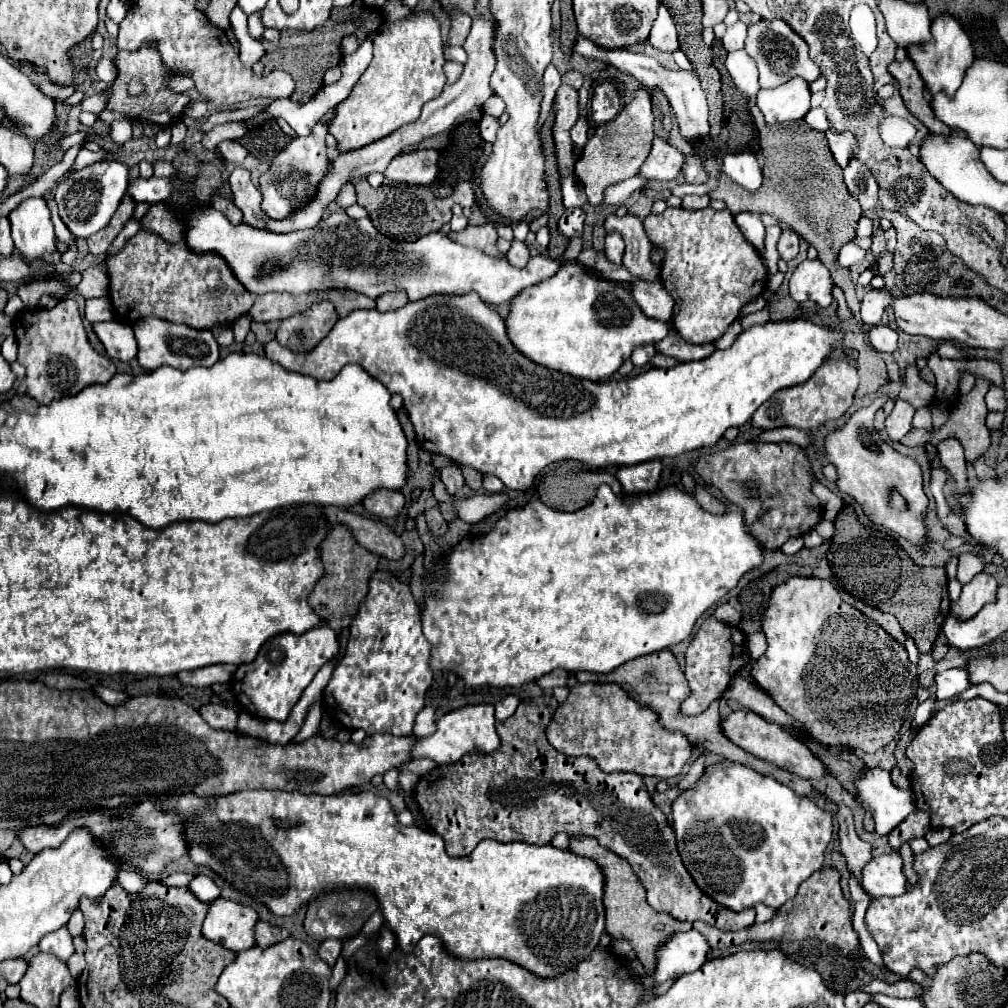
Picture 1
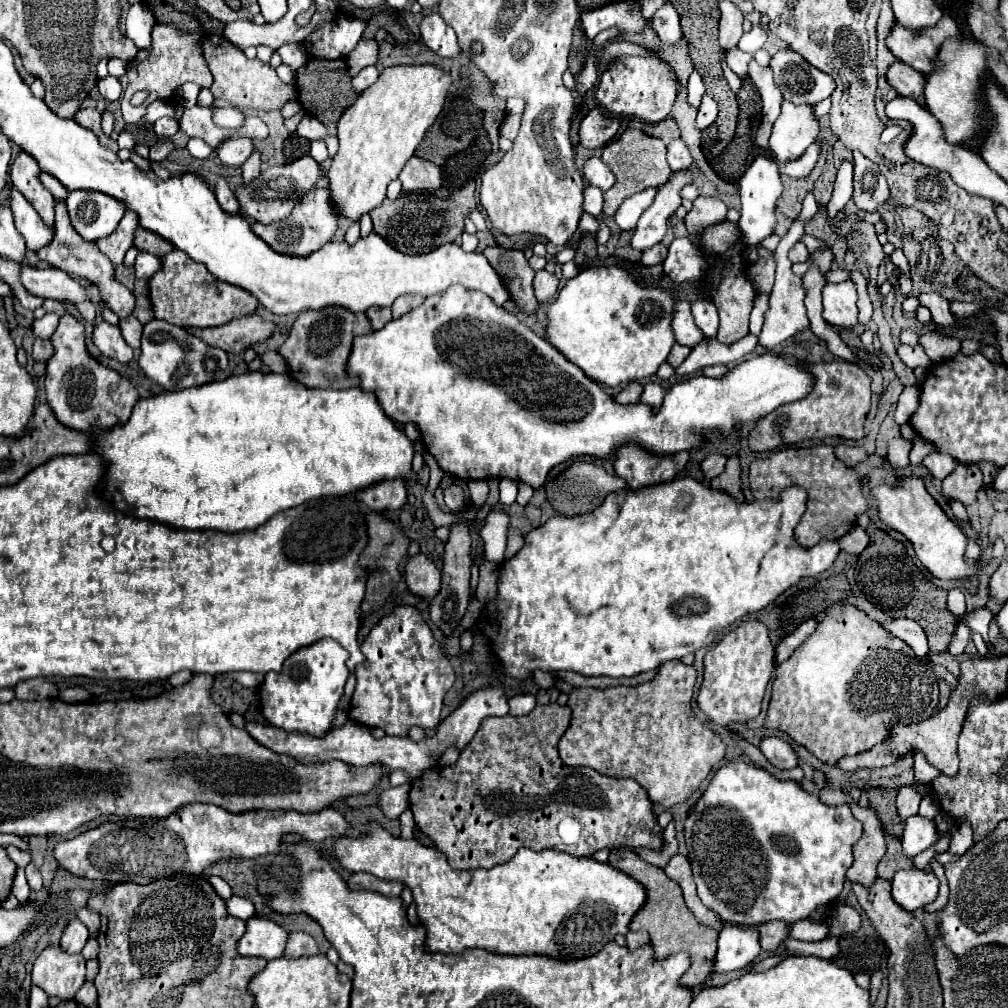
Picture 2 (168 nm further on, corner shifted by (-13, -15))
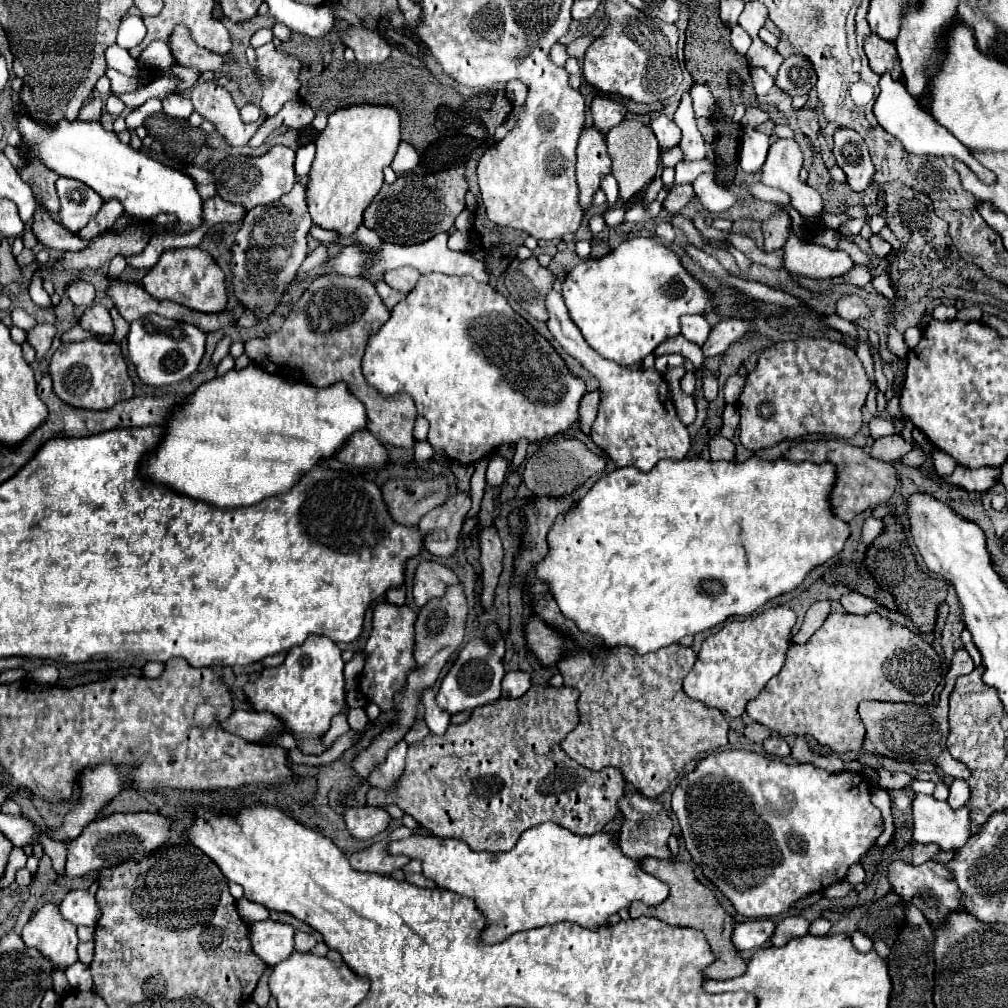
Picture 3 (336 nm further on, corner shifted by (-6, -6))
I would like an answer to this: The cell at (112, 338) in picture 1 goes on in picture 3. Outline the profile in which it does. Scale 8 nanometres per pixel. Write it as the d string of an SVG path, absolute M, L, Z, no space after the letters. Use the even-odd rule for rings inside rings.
M91 305L85 309L83 317L81 317L81 327L95 333L97 337L109 337L113 339L113 321L109 311L103 305Z

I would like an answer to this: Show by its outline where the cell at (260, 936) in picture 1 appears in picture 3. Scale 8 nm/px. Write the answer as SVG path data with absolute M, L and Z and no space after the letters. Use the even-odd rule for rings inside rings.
M297 931L295 933L295 951L311 951L315 947L315 937L311 933Z

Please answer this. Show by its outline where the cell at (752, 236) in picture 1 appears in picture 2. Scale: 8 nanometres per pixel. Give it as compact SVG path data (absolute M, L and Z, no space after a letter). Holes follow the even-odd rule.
M756 156L750 168L744 172L740 180L740 196L742 196L742 212L740 212L740 242L744 246L758 246L762 238L774 234L776 226L776 200L782 196L782 182L778 174L778 166L772 158Z

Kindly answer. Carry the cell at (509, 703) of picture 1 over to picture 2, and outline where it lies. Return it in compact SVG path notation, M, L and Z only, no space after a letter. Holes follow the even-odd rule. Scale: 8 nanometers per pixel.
M516 694L508 700L508 704L510 704L512 716L526 716L536 706L536 700L532 694Z

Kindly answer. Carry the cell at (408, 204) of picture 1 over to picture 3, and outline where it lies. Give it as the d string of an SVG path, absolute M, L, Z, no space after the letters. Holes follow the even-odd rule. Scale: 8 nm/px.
M465 167L433 173L433 175L401 175L393 185L383 185L371 205L365 209L363 223L373 229L383 241L397 245L413 245L431 239L437 233L449 231L455 217L465 209Z

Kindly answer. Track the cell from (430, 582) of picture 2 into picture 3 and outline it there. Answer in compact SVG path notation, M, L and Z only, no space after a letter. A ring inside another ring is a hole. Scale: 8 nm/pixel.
M421 561L415 569L413 577L413 597L419 607L423 607L429 599L439 597L445 593L447 585L459 583L457 575L447 569L445 565L439 565L435 561Z

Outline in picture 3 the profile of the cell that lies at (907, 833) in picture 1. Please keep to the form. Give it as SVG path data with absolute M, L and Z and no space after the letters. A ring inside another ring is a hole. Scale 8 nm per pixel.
M915 845L913 847L913 861L911 863L913 865L921 865L921 863L933 859L937 851L939 851L937 845Z

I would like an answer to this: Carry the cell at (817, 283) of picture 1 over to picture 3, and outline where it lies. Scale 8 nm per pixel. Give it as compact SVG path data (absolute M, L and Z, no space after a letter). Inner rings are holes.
M843 295L843 297L835 303L835 313L837 313L841 319L857 321L857 319L869 315L869 307L863 303L863 299L861 299L859 295Z

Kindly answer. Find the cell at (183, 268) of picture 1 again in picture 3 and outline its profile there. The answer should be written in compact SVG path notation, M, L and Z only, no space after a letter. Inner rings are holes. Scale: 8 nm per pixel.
M173 249L161 255L157 265L143 277L143 287L149 295L155 299L169 299L175 303L181 303L183 307L197 309L203 313L221 313L227 307L229 301L229 289L227 289L227 277L221 271L221 267L215 263L215 259L197 249Z

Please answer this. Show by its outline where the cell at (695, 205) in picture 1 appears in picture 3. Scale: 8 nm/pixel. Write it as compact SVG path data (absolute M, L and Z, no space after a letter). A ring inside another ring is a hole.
M675 185L675 187L669 191L663 207L669 209L671 213L679 213L693 197L695 197L695 191L693 191L691 185Z

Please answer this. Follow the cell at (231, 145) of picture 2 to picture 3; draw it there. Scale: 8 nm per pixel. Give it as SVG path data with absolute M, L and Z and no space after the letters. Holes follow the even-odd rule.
M197 83L191 93L191 101L195 111L215 125L215 131L221 135L225 143L231 147L243 147L249 143L253 133L267 120L267 116L251 123L243 123L239 117L239 109L235 107L229 91L219 83Z

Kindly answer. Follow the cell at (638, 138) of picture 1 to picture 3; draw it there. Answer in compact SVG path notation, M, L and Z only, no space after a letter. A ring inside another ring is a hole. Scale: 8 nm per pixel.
M625 119L605 135L605 143L607 143L609 159L613 163L611 171L619 185L619 195L625 201L629 201L635 193L639 193L645 185L649 185L653 181L653 177L657 175L657 157L659 157L657 137L641 121Z

